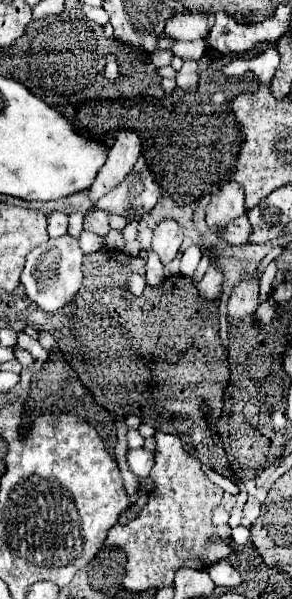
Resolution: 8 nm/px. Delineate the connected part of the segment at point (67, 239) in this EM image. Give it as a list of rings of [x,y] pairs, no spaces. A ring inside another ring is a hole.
[[[65,235],[59,239],[49,239],[47,243],[35,247],[27,255],[25,269],[21,273],[21,283],[25,285],[27,297],[33,303],[37,303],[37,307],[45,313],[57,313],[67,303],[73,303],[75,295],[79,293],[81,283],[83,283],[81,261],[83,261],[83,251],[79,247],[79,241],[71,235]]]

